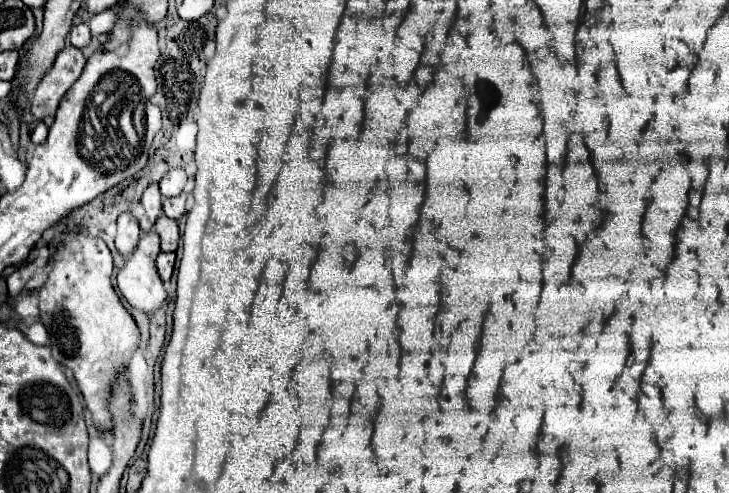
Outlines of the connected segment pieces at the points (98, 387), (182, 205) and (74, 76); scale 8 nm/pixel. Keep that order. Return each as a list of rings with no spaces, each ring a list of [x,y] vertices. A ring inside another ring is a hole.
[[[76,228],[74,232],[66,234],[64,244],[56,248],[52,272],[44,282],[44,286],[38,290],[40,320],[46,326],[48,334],[52,336],[52,344],[64,356],[64,366],[68,366],[74,372],[86,408],[92,412],[92,422],[100,432],[110,432],[112,428],[112,414],[108,408],[110,394],[114,392],[118,376],[124,374],[124,370],[128,368],[130,358],[138,348],[138,340],[140,340],[140,330],[134,318],[122,306],[120,298],[116,296],[110,276],[112,276],[112,254],[108,246],[100,238],[88,238],[86,234],[80,234],[80,230]]]
[[[184,192],[176,198],[164,200],[164,214],[170,216],[172,220],[180,220],[184,212],[186,212],[186,194]]]
[[[66,46],[62,52],[56,54],[54,64],[50,66],[30,100],[30,112],[38,120],[56,114],[62,96],[70,90],[74,80],[78,80],[84,64],[84,54],[74,46]]]

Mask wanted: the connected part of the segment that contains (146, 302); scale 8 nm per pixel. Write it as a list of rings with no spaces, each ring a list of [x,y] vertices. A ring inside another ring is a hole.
[[[154,230],[144,232],[136,250],[126,258],[126,264],[118,274],[118,288],[126,302],[146,316],[152,316],[166,300],[164,284],[154,268],[158,254],[158,234]]]

